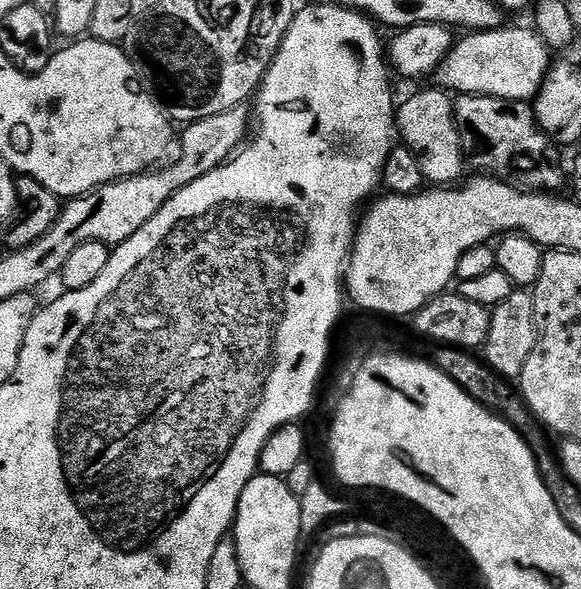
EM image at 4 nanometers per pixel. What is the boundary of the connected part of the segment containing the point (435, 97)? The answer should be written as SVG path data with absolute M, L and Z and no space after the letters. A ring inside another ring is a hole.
M440 87L425 88L405 101L400 101L395 112L395 128L399 140L419 158L426 181L433 186L453 186L466 175L467 157L457 129L457 119L453 113L454 97Z

